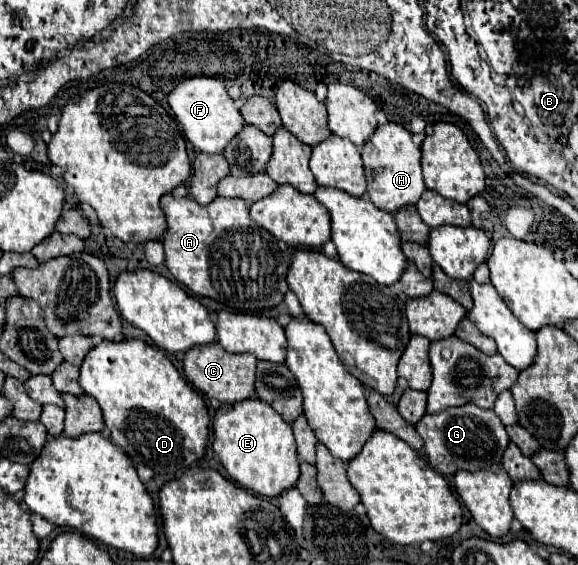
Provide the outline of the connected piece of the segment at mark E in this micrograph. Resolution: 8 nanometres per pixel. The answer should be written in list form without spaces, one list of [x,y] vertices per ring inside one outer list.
[[[260,398],[236,402],[232,406],[222,404],[214,416],[214,452],[220,456],[228,476],[264,498],[276,498],[294,488],[300,478],[300,460],[296,454],[296,442],[292,426],[280,418]]]

